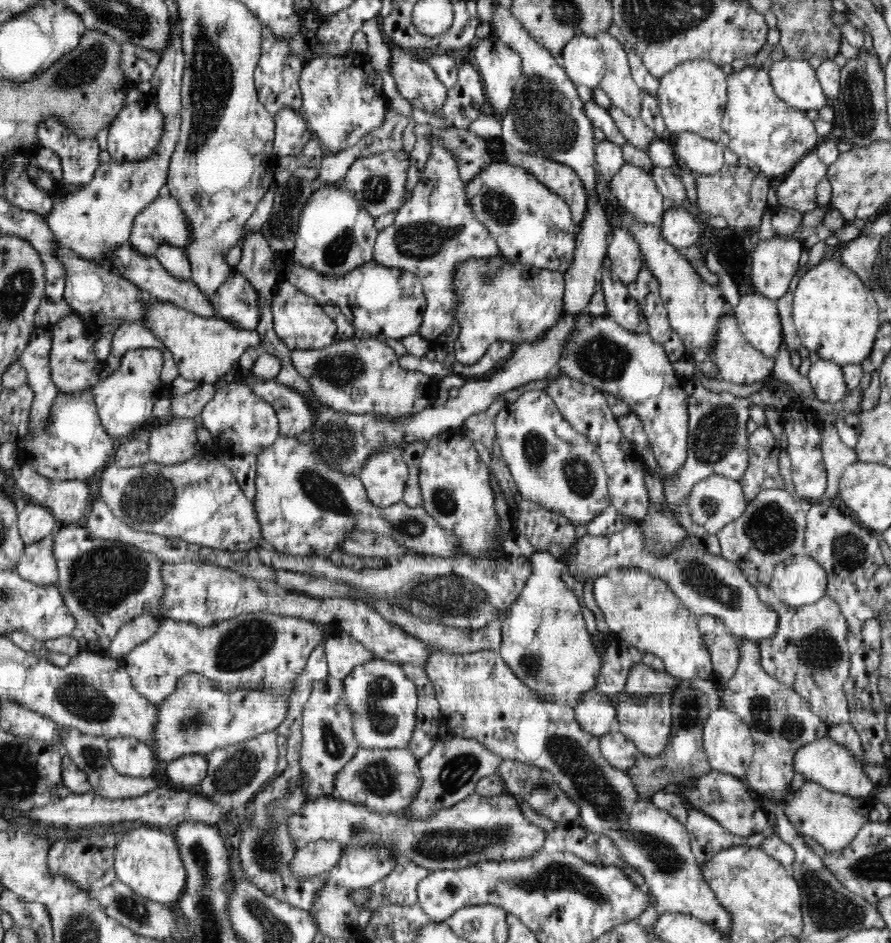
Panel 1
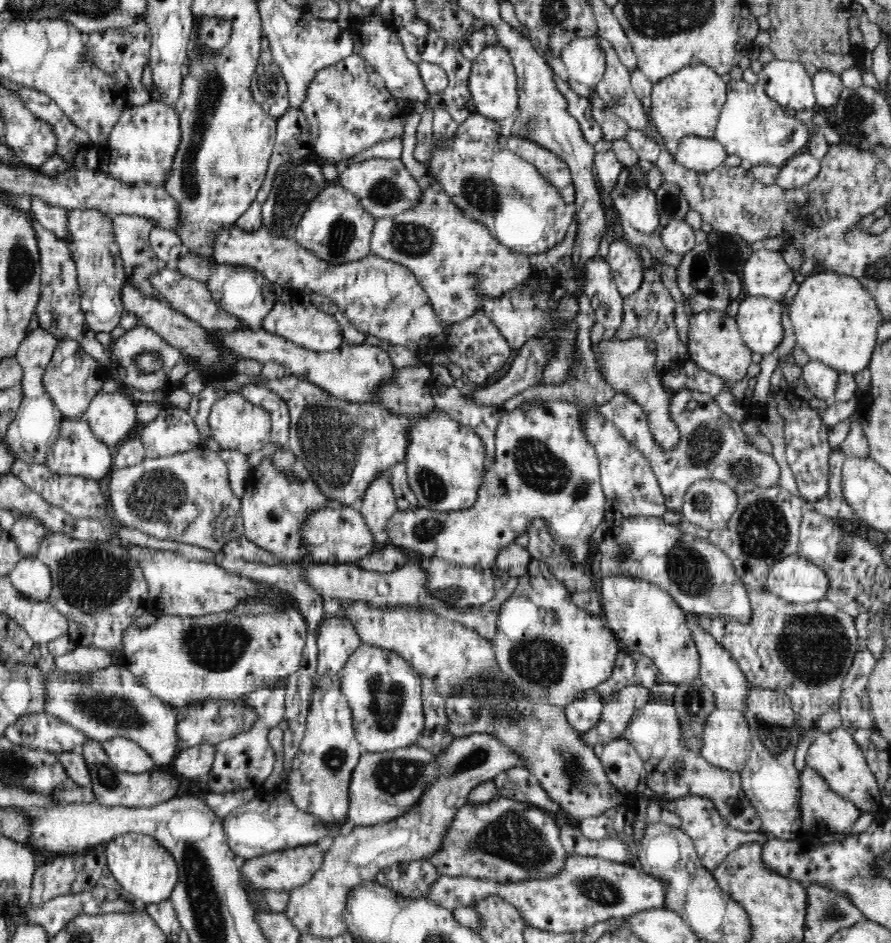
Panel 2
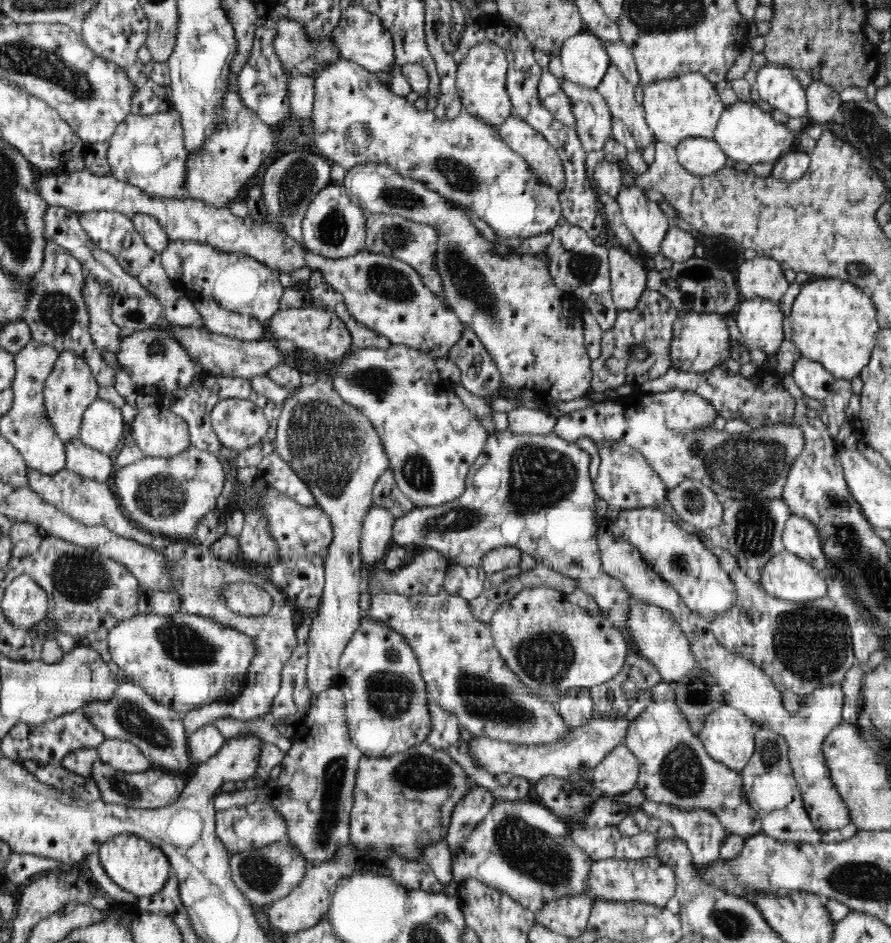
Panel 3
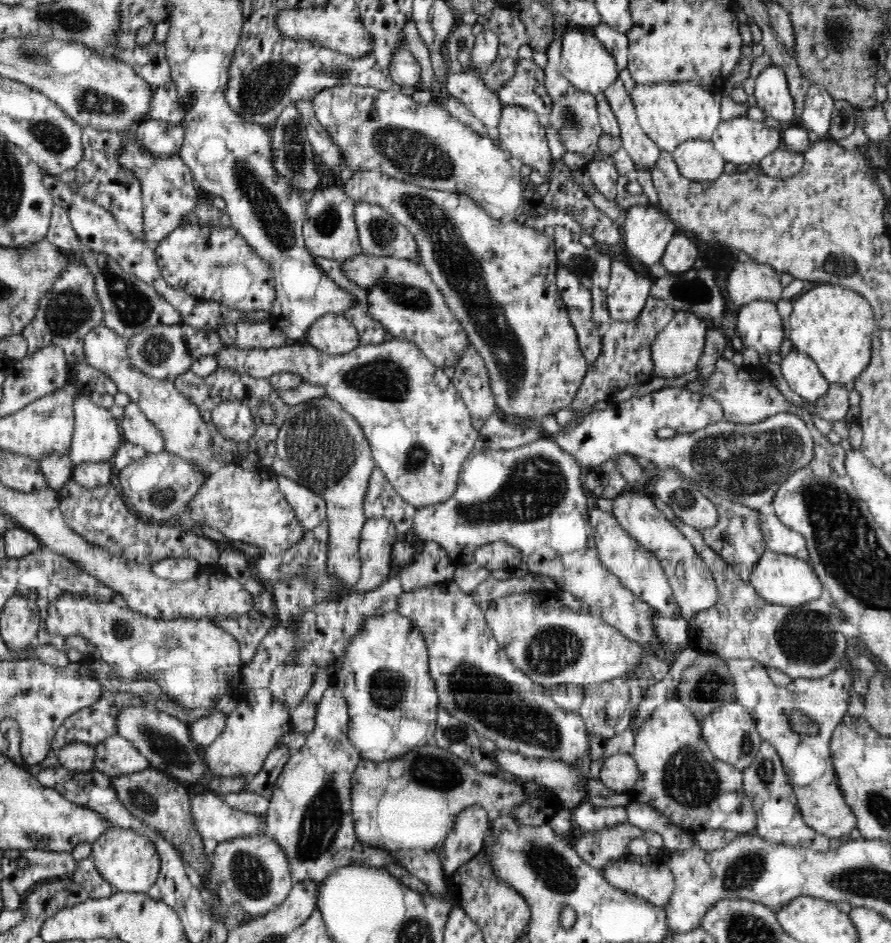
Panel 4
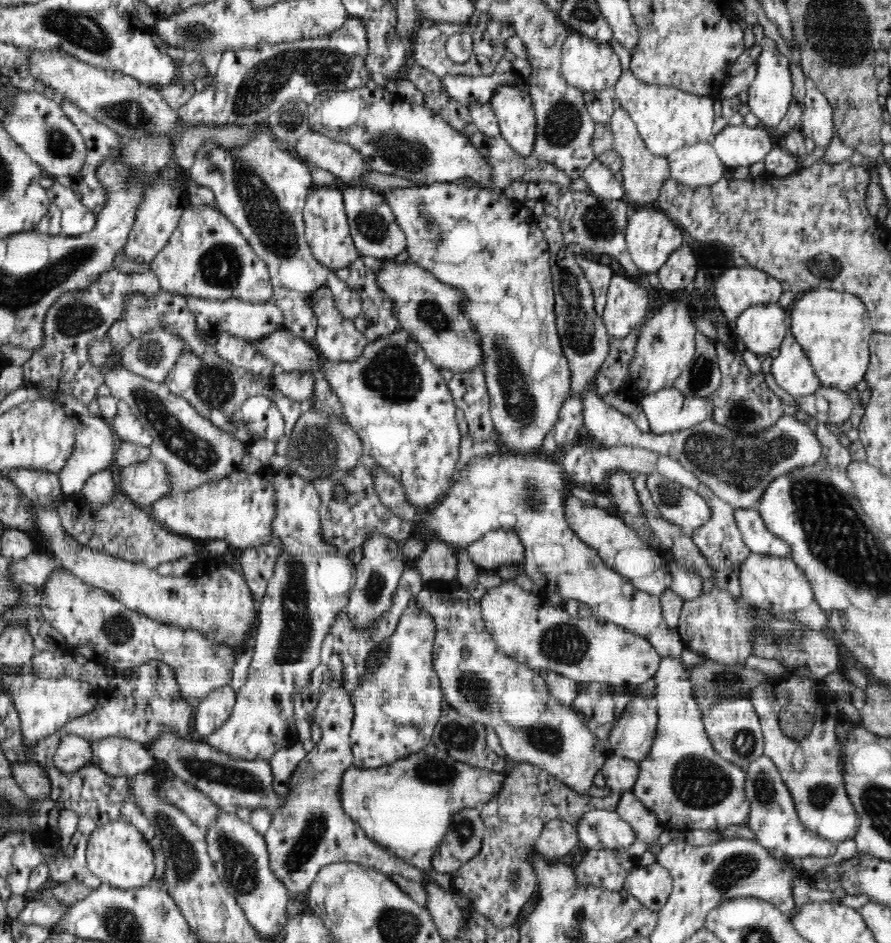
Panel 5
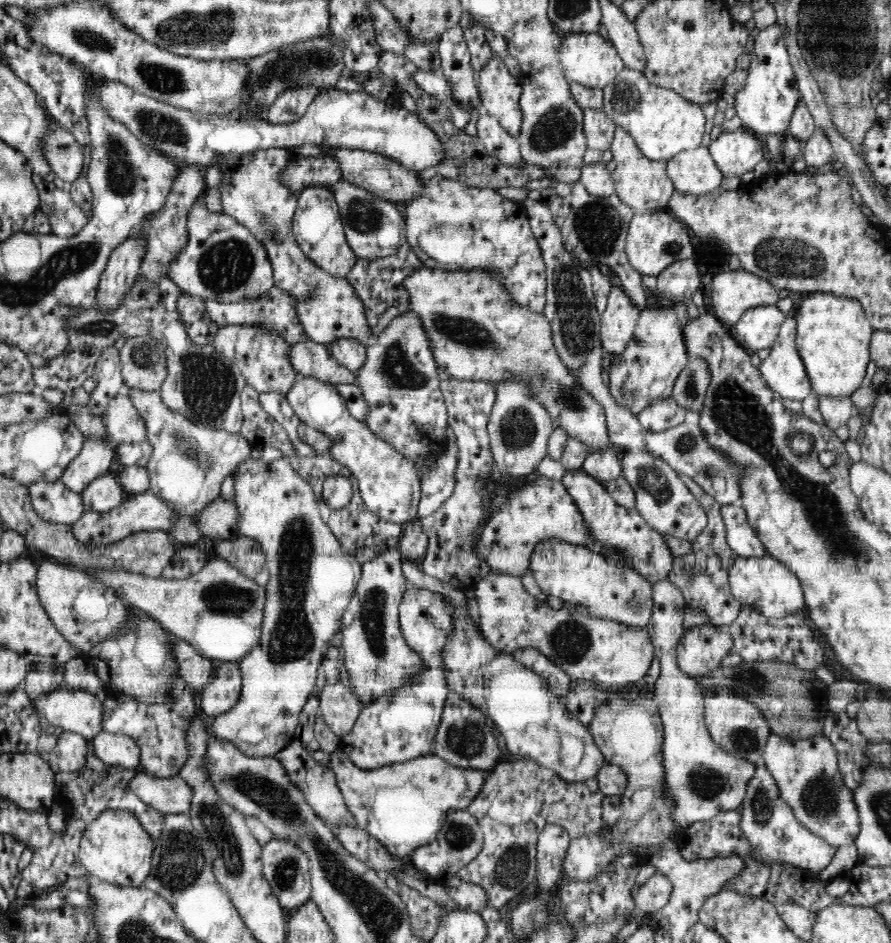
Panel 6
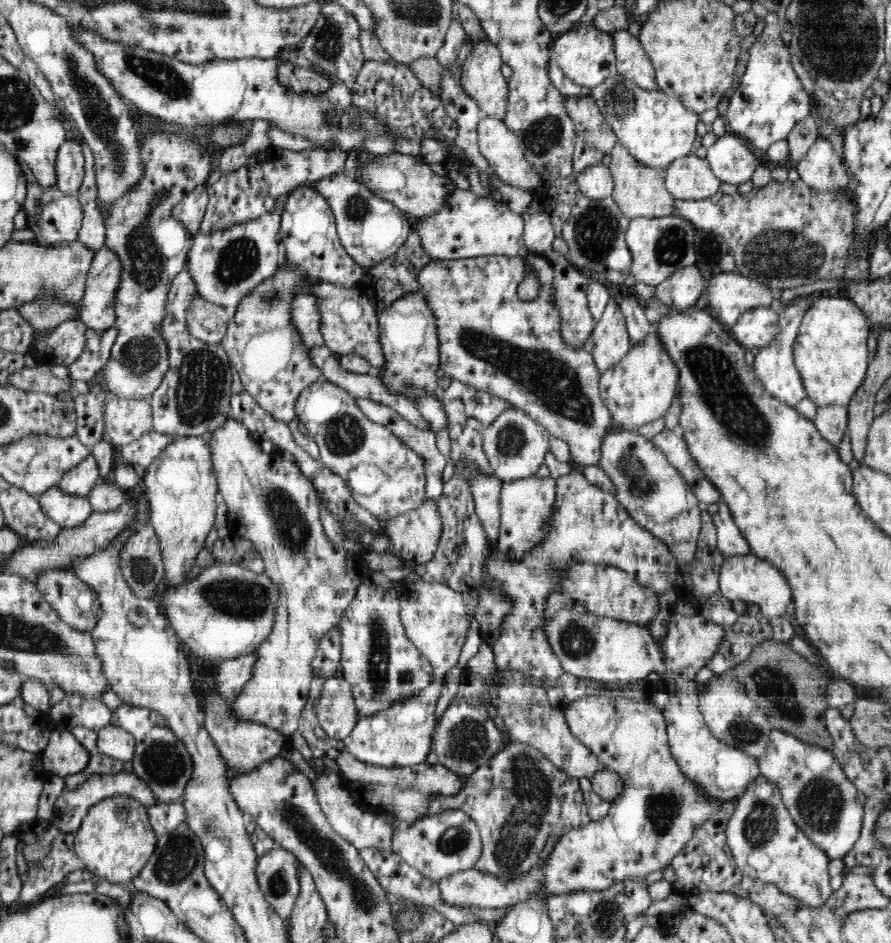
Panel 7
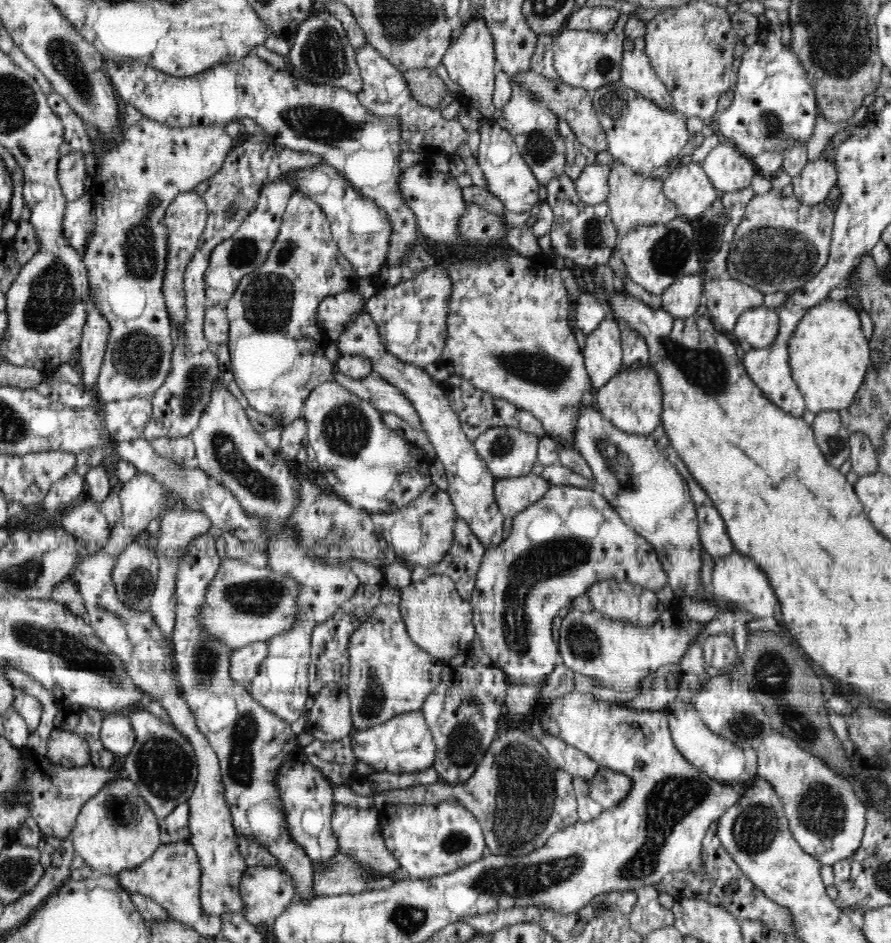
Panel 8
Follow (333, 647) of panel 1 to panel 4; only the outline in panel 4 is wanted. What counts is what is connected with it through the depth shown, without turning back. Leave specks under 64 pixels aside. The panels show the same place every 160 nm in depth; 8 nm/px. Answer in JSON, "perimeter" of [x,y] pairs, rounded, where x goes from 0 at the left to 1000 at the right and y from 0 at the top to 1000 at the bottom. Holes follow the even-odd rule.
{"perimeter":[[[368,421],[351,423],[346,428],[330,429],[312,456],[310,484],[306,484],[305,487],[304,498],[336,511],[366,531],[367,547],[364,551],[368,552],[369,567],[366,603],[368,608],[375,610],[382,628],[396,626],[405,610],[403,576],[405,562],[412,551],[409,545],[407,530],[416,501],[422,496],[421,486],[418,484],[406,453],[394,439],[386,436],[379,426]],[[359,708],[352,715],[352,723],[346,730],[343,738],[331,752],[325,753],[325,759],[329,766],[330,773],[337,775],[341,779],[349,778],[354,768],[354,759],[359,747],[359,741],[364,738],[369,727],[374,726],[370,723],[370,714],[368,708]]]}

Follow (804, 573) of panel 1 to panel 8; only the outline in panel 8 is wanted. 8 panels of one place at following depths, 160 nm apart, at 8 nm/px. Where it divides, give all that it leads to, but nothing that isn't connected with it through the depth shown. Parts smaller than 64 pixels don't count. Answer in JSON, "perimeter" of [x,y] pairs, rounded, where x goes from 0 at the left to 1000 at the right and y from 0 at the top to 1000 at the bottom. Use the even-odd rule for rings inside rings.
{"perimeter":[[[826,583],[811,591],[800,591],[800,595],[802,597],[799,606],[799,621],[800,629],[806,635],[828,649],[838,649],[850,655],[869,653],[873,645],[873,635],[861,610],[848,596]]]}

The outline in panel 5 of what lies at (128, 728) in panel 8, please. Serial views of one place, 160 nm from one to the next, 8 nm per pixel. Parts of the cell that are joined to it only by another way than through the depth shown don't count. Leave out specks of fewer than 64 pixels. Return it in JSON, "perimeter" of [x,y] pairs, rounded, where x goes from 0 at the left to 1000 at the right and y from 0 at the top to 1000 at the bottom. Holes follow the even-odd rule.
{"perimeter":[[[122,782],[102,788],[103,809],[120,823],[144,825],[160,821],[175,804],[159,789],[139,782]]]}

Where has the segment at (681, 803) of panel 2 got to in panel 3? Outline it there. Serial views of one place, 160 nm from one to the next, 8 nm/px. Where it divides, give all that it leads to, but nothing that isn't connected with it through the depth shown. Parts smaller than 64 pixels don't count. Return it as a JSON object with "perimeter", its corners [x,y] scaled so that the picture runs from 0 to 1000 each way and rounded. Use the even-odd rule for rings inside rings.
{"perimeter":[[[726,847],[718,855],[717,859],[721,859],[721,862],[724,862],[727,866],[751,874],[754,878],[753,883],[755,883],[759,889],[767,891],[769,896],[776,901],[779,918],[782,920],[799,916],[802,912],[808,911],[809,908],[807,903],[810,892],[816,890],[816,887],[820,884],[810,876],[810,873],[806,871],[806,866],[797,862],[797,860],[790,860],[788,858],[768,860],[754,854],[740,853]]]}

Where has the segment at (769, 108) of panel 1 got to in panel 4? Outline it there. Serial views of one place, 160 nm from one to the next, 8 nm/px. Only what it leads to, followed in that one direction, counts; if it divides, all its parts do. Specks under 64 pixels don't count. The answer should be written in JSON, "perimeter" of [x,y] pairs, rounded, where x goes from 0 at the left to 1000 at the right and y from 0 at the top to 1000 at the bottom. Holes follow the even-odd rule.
{"perimeter":[[[824,124],[808,128],[799,143],[802,158],[822,174],[841,174],[851,177],[852,172],[865,161],[879,157],[878,139],[862,135],[857,128],[837,124]]]}

